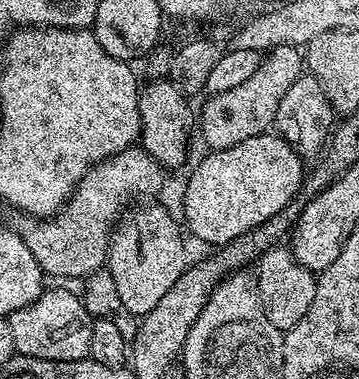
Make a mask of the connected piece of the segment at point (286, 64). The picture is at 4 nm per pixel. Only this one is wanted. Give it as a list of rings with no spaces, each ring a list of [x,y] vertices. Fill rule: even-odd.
[[[279,46],[261,57],[258,69],[244,83],[227,92],[211,95],[207,99],[209,102],[198,110],[198,134],[204,137],[207,149],[234,148],[234,144],[242,144],[242,140],[250,140],[250,136],[269,133],[276,120],[278,104],[282,104],[282,96],[286,96],[294,80],[300,78],[305,66],[305,59],[297,47]]]

